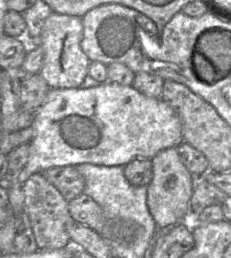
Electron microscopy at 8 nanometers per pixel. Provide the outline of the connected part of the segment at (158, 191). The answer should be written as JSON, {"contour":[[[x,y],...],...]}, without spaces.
{"contour":[[[177,147],[161,150],[151,161],[153,178],[148,184],[147,206],[156,227],[169,229],[180,222],[190,220],[190,199],[199,178],[195,178],[182,163]]]}

